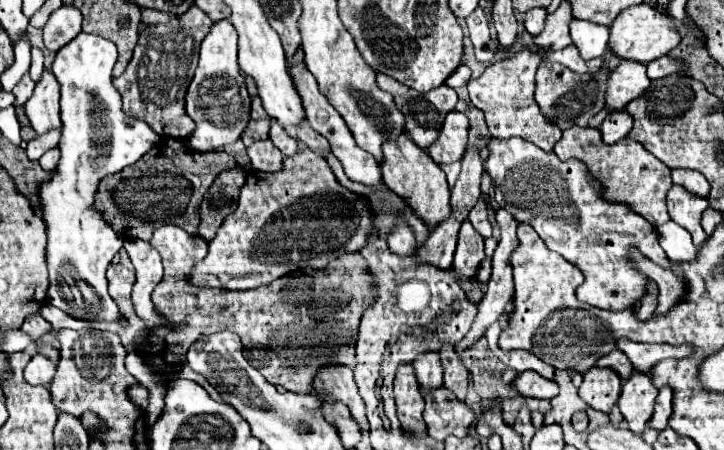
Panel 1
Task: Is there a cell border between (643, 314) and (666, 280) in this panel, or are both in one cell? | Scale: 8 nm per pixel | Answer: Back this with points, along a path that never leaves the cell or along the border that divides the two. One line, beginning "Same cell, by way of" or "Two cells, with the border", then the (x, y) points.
Two cells, with the border (648, 279), (654, 280), (657, 283), (657, 286), (659, 287), (659, 305), (657, 306), (655, 313)

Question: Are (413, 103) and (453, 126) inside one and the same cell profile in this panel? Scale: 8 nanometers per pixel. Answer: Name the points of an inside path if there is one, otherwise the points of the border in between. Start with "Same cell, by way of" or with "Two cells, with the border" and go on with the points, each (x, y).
Two cells, with the border (426, 150), (438, 138), (439, 130), (442, 129), (442, 125), (444, 119), (446, 118), (446, 115), (450, 113), (450, 111), (453, 111), (455, 109)

